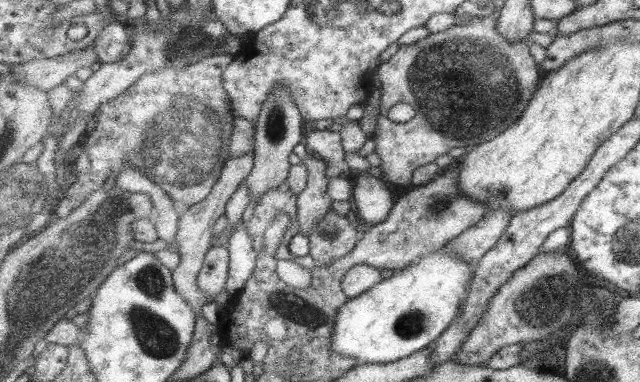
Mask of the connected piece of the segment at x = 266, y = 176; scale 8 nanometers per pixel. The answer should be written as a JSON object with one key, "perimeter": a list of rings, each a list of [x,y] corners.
{"perimeter":[[[276,85],[266,99],[261,115],[255,122],[257,133],[255,134],[255,165],[246,183],[253,196],[260,196],[271,188],[276,188],[287,183],[291,168],[290,154],[294,148],[306,140],[307,123],[302,116],[298,104],[294,100],[293,94],[288,87]]]}

